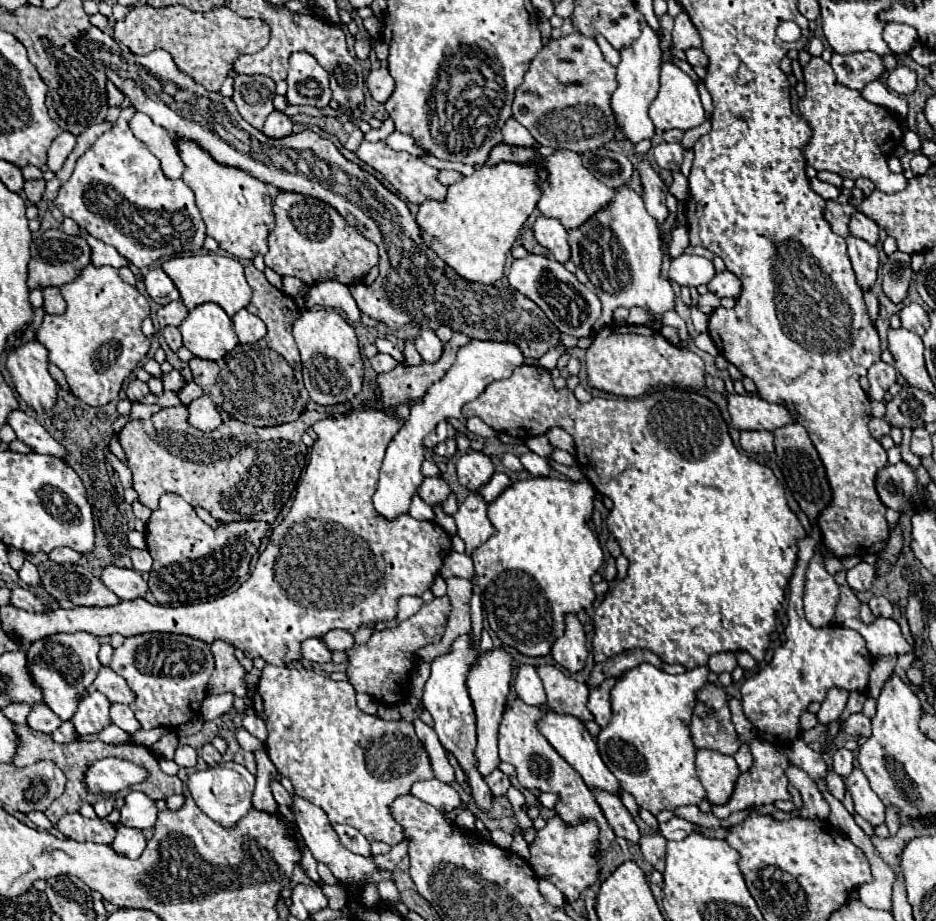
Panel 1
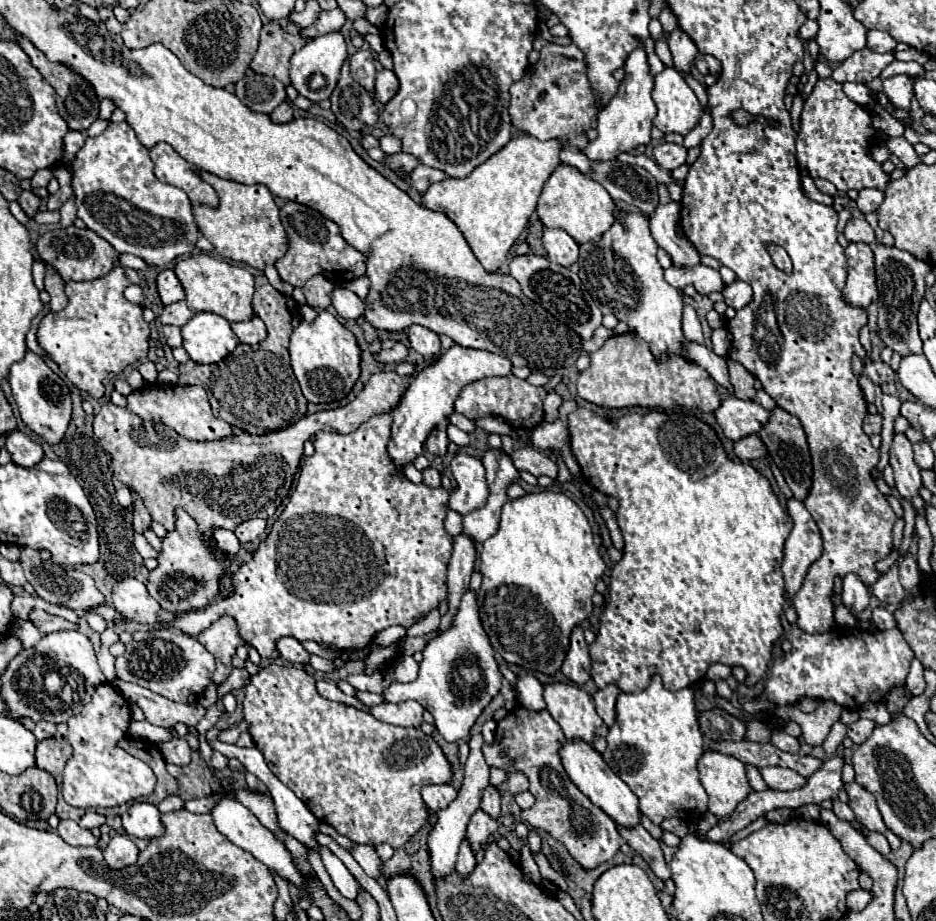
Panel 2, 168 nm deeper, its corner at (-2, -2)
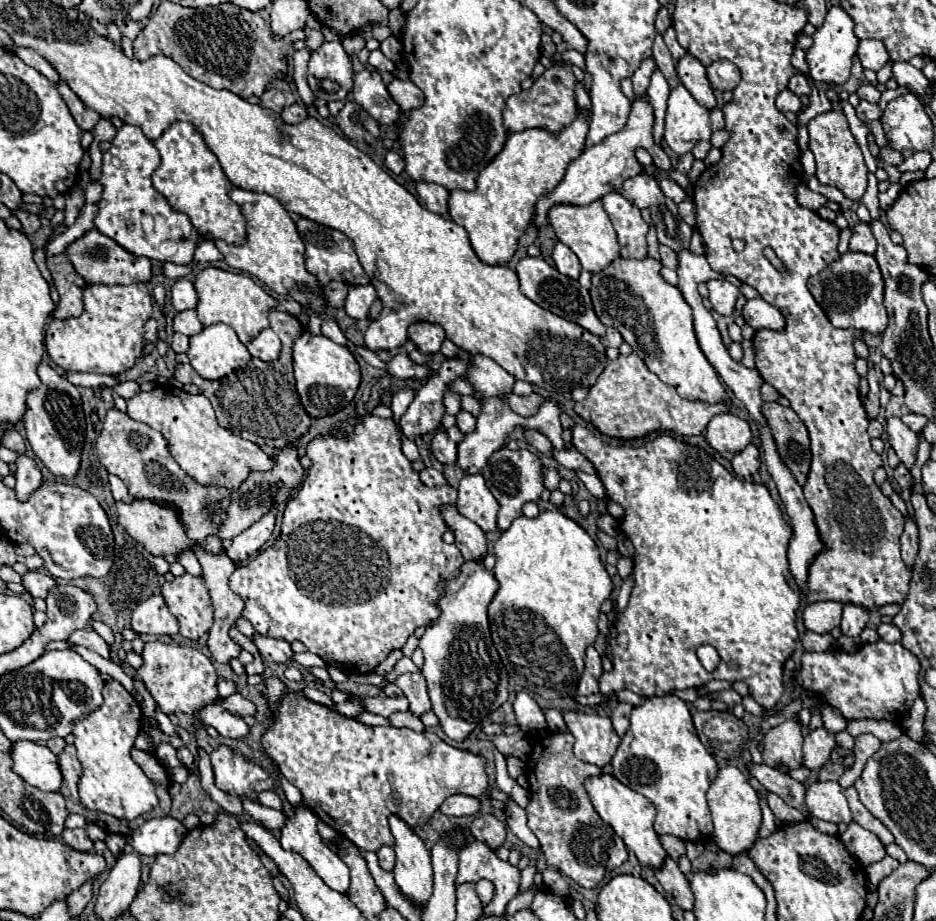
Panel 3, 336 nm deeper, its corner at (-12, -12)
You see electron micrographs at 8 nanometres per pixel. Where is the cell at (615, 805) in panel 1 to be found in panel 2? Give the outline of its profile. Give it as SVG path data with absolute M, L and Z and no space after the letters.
M619 826L619 834L625 838L625 842L635 852L639 852L647 860L647 864L657 874L657 878L661 878L661 880L671 878L671 870L669 870L669 866L667 866L667 862L663 858L659 842L643 826L633 826L633 828Z

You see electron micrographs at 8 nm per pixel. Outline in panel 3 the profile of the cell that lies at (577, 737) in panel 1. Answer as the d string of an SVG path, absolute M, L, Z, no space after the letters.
M601 774L597 778L587 778L585 788L591 796L591 802L597 810L597 814L603 818L605 824L609 824L615 830L615 834L637 856L637 860L643 866L649 866L651 870L659 870L663 866L663 860L667 858L667 852L663 850L663 846L659 842L659 836L653 830L655 806L645 796L629 790L619 780L615 780L613 776L607 776L607 774Z

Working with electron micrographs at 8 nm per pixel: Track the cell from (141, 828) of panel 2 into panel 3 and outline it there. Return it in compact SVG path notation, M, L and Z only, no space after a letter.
M151 818L143 826L131 832L129 844L137 854L143 856L159 856L159 854L175 854L179 844L183 842L187 830L175 818Z

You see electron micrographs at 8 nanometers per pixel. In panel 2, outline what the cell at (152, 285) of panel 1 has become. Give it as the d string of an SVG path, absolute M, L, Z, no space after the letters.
M169 268L159 272L159 276L157 276L157 292L159 292L159 298L161 298L161 302L165 306L173 304L173 302L179 302L179 300L185 300L183 286L179 284L175 272L169 270Z

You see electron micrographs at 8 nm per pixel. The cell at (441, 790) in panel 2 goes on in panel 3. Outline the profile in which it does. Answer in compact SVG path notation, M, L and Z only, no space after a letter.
M455 794L449 796L443 804L441 804L441 812L449 814L449 816L475 816L481 808L479 798L473 796L465 796L465 794Z

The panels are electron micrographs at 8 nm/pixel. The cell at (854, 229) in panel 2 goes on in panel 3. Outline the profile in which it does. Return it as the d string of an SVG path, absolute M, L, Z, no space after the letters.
M857 224L851 228L851 238L849 238L849 250L851 252L863 252L863 254L875 254L877 242L875 236L869 228L869 224Z

